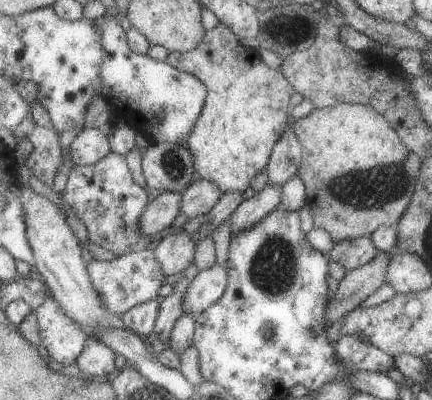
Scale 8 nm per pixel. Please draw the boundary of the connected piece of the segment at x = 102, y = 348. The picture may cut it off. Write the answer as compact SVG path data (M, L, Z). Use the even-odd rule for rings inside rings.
M96 339L89 341L87 347L76 361L81 374L93 379L110 379L116 368L118 354L104 342Z

